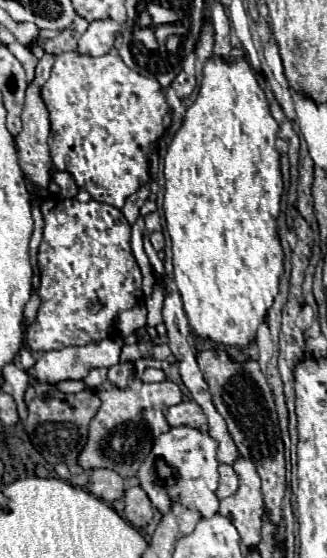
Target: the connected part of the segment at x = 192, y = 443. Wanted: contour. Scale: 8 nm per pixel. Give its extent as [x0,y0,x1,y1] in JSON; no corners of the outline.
[138,426,220,518]

